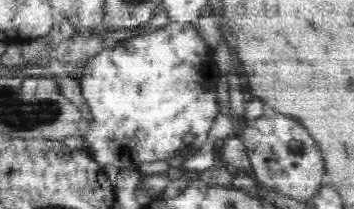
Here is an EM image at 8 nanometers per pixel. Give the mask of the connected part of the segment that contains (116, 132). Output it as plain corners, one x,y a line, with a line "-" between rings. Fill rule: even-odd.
174,21
157,30
153,30
141,35
135,35
124,40
124,42
118,43
115,47
109,47
105,49
101,54
94,56
90,61
85,62
85,65
81,67
81,74
79,74
78,82
81,87
83,100
89,108
89,114
91,114
91,121
88,122
82,117
79,129
77,130
77,137
84,142
85,152
90,158
101,167
113,166
118,171
121,170
140,170
141,164
155,163
155,161
167,161
169,158
180,159
182,161
188,160
195,156
199,152
201,146
207,142
207,136
209,136
209,130
217,118
217,114
220,112
220,104
217,102
217,87
222,82
222,72
218,69
218,66
214,61
214,49
207,45
207,42
203,39
203,36
199,34
197,26
194,21
183,22
-
187,132
194,134
196,141
194,146
185,145
182,141
182,137

